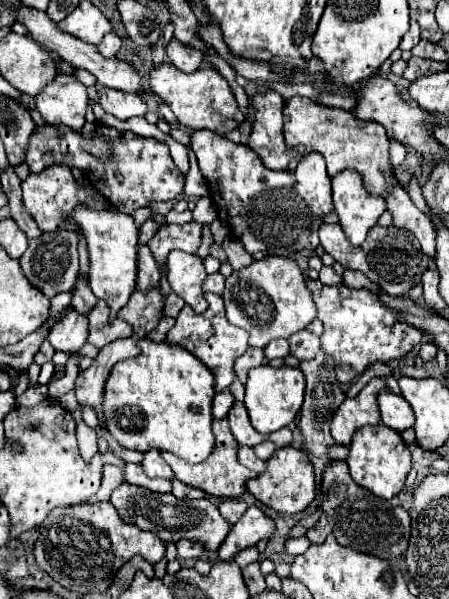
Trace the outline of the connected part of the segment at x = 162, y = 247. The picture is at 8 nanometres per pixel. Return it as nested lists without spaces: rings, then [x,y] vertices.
[[[186,222],[186,224],[164,224],[158,228],[154,238],[148,242],[154,258],[160,264],[166,264],[166,256],[170,250],[188,250],[190,254],[196,254],[202,238],[202,226],[198,222]]]

